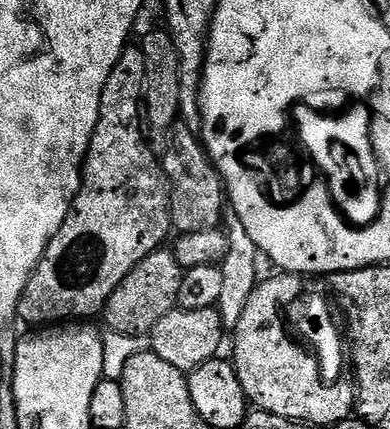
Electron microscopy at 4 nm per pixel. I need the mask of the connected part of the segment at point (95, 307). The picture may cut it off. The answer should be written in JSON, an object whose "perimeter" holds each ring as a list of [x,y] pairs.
{"perimeter":[[[128,45],[123,52],[121,53],[121,57],[117,57],[117,65],[113,65],[113,73],[109,73],[109,81],[105,81],[105,89],[101,93],[101,109],[99,110],[99,120],[97,121],[97,129],[93,133],[93,137],[91,138],[91,144],[89,145],[89,149],[87,150],[87,157],[83,161],[83,182],[79,184],[79,194],[75,196],[75,200],[73,201],[73,205],[71,206],[71,212],[65,217],[65,221],[61,225],[61,229],[57,229],[57,233],[53,236],[53,238],[49,241],[49,245],[45,249],[45,253],[41,257],[41,261],[37,265],[37,269],[31,275],[31,280],[27,282],[25,285],[25,293],[21,297],[21,301],[19,302],[19,314],[18,318],[20,320],[23,319],[27,323],[39,323],[35,325],[59,325],[64,321],[87,321],[92,317],[90,315],[98,316],[100,312],[102,312],[103,306],[109,301],[109,297],[113,297],[113,289],[117,289],[117,285],[121,285],[121,281],[126,275],[128,275],[133,268],[142,259],[145,257],[149,257],[149,253],[153,253],[154,251],[160,250],[164,246],[163,243],[167,239],[167,234],[172,234],[173,228],[171,225],[171,197],[169,194],[169,188],[167,186],[167,176],[163,174],[163,169],[160,163],[160,160],[157,158],[157,155],[154,155],[153,152],[147,151],[147,143],[143,140],[143,131],[145,132],[144,124],[141,122],[141,104],[143,102],[143,86],[145,85],[145,53],[143,52],[142,46],[139,45]]]}

